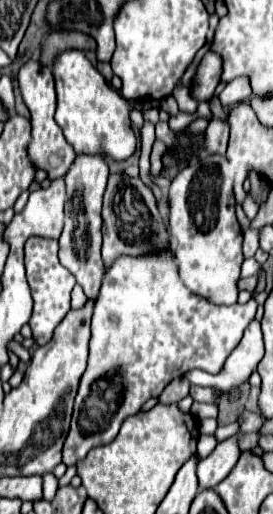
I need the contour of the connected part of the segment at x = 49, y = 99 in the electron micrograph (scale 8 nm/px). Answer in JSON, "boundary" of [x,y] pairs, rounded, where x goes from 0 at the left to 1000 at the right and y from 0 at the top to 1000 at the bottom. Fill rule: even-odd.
{"boundary":[[[121,111],[114,119],[99,119],[77,138],[70,138],[70,169],[84,181],[84,196],[114,216],[114,278],[106,278],[106,305],[114,313],[128,313],[128,321],[143,329],[165,329],[179,337],[179,348],[209,348],[209,344],[238,344],[253,325],[275,313],[275,294],[267,286],[238,274],[223,247],[201,239],[194,224],[201,224],[201,208],[209,208],[209,181],[201,181],[201,150],[194,142],[150,142],[158,126],[143,119],[143,111]]]}

